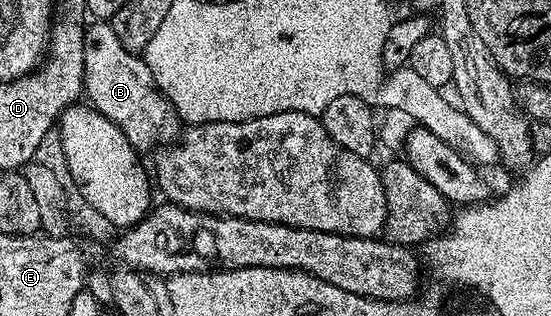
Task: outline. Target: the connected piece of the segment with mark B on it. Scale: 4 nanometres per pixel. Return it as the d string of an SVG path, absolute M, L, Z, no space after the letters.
M93 20L85 28L84 51L84 93L92 108L114 122L138 151L152 151L176 140L182 122L175 107L156 86L154 75L143 56L126 51L107 20Z

